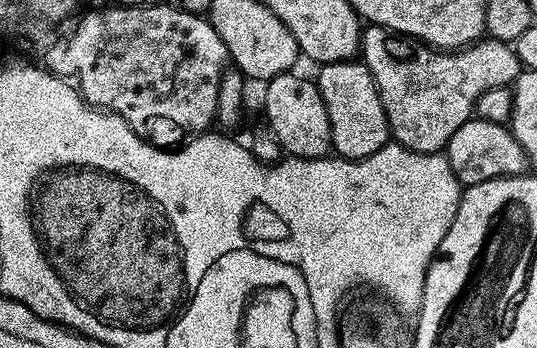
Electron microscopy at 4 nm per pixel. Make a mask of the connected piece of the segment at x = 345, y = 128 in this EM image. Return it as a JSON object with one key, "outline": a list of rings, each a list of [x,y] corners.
{"outline":[[[344,59],[341,63],[325,63],[319,71],[320,76],[315,76],[314,82],[320,88],[326,113],[330,117],[335,154],[342,159],[364,159],[378,149],[388,146],[388,118],[376,82],[368,72],[368,66],[363,61]]]}

